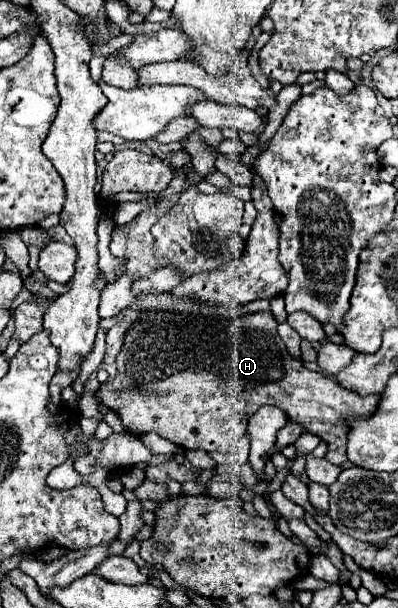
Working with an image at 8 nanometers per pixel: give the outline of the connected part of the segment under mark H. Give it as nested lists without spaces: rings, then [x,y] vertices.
[[[140,311],[140,319],[132,323],[132,327],[126,331],[122,351],[116,357],[118,375],[110,383],[104,383],[100,387],[98,397],[106,407],[118,413],[130,433],[144,435],[154,431],[184,449],[204,449],[208,453],[228,453],[230,445],[246,433],[248,419],[262,405],[276,405],[286,411],[290,421],[302,421],[302,425],[306,425],[306,431],[326,441],[326,459],[334,465],[342,465],[346,461],[344,421],[350,417],[368,417],[376,409],[380,395],[360,397],[354,391],[342,389],[330,375],[308,371],[300,359],[294,359],[288,353],[284,341],[276,333],[276,327],[278,323],[270,311],[238,317],[238,333],[236,321],[228,317],[196,317],[170,311]]]

